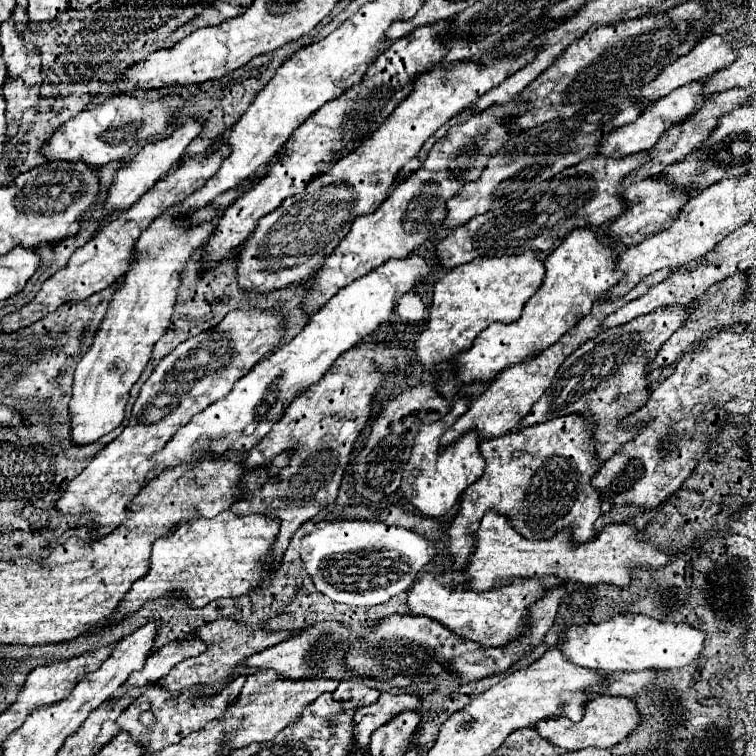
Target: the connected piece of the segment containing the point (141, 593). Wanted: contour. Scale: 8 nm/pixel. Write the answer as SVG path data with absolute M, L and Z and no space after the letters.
M231 509L215 515L213 519L199 517L195 521L183 523L169 537L161 537L161 539L155 541L153 553L151 553L151 569L149 569L147 577L135 581L133 589L119 603L119 609L109 617L109 625L121 623L127 615L139 611L145 603L149 603L153 599L161 599L161 597L179 595L191 607L205 607L207 603L211 603L215 599L221 599L221 597L241 597L241 595L253 591L259 585L259 581L263 581L263 577L269 573L263 567L267 565L269 549L275 543L277 531L279 531L279 521L277 519L269 519L265 515L241 517L241 515L231 513Z

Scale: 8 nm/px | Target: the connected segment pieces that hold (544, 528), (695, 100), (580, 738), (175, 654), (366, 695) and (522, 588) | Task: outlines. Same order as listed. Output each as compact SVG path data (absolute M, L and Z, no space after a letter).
M565 415L541 425L515 429L499 439L481 439L479 453L485 459L485 473L461 495L459 513L451 521L449 553L455 569L465 569L475 547L475 529L483 513L493 509L507 517L515 531L529 539L551 539L561 529L571 531L573 543L587 543L595 535L593 523L601 515L599 493L591 487L591 477L603 463L595 459L591 425L581 415Z
M695 81L695 83L689 83L685 87L679 87L675 91L671 91L669 95L665 95L663 99L651 103L639 117L637 121L633 121L631 125L623 125L619 129L613 129L603 141L599 141L599 149L597 153L599 155L607 155L607 157L627 157L627 155L635 155L635 153L641 153L641 151L649 151L657 139L663 135L663 131L667 131L671 125L675 123L681 123L685 121L691 113L695 113L701 103L707 99L701 95L703 93L703 81Z
M599 695L599 697L593 697L593 699L585 701L583 719L579 723L567 721L565 717L553 717L553 719L537 721L533 727L549 743L553 743L557 747L563 747L567 751L579 751L579 749L587 749L587 747L611 747L611 745L617 745L639 723L641 723L641 717L639 717L637 707L635 707L635 703L631 699Z
M187 637L183 641L173 641L165 647L161 647L159 651L155 651L153 655L149 655L145 667L141 671L133 673L125 687L147 687L147 685L159 681L161 677L165 677L173 665L177 665L179 661L183 661L187 657L195 657L195 655L203 653L203 649L207 649L207 645L193 637Z
M341 681L339 687L333 691L333 697L335 701L341 701L341 703L347 703L343 705L343 709L359 709L359 707L365 707L365 705L371 705L377 701L381 693L377 689L369 689L365 687L363 681Z
M455 571L433 575L421 575L411 591L407 593L407 607L413 615L429 617L437 623L443 623L453 633L477 641L485 647L499 647L519 637L527 629L527 609L537 601L535 599L535 579L519 579L513 583L503 583L495 589L475 593L469 589L455 589L461 583Z

